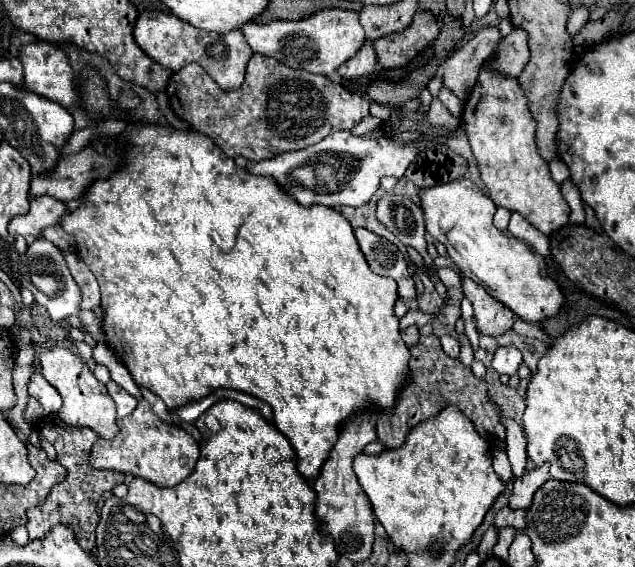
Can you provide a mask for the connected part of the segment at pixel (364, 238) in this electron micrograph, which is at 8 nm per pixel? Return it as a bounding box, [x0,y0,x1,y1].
[354,227,416,299]

